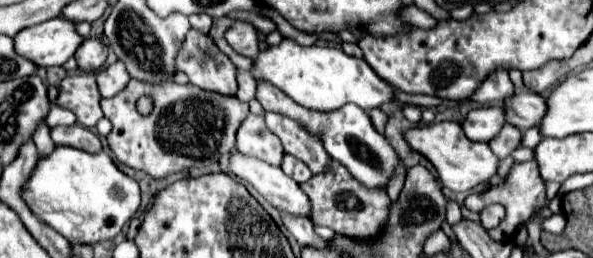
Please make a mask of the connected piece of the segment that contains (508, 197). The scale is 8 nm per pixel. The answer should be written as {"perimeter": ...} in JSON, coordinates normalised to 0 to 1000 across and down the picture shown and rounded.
{"perimeter":[[[895,620],[895,628],[879,628],[879,636],[868,628],[868,643],[862,651],[862,674],[855,682],[855,698],[852,698],[848,721],[828,721],[825,736],[818,736],[818,744],[811,744],[811,752],[808,752],[808,744],[798,744],[798,752],[791,752],[791,760],[784,767],[781,791],[784,791],[784,806],[791,806],[794,822],[811,822],[815,806],[821,806],[825,791],[835,791],[835,783],[841,783],[841,791],[852,798],[852,814],[855,814],[855,853],[848,853],[838,884],[825,891],[825,911],[831,930],[853,938],[868,915],[872,876],[882,868],[882,860],[889,860],[892,837],[899,829],[899,814],[902,814],[902,806],[912,806],[916,783],[919,783],[919,705],[916,705],[912,682],[909,682],[906,628],[902,628],[902,620]]]}

